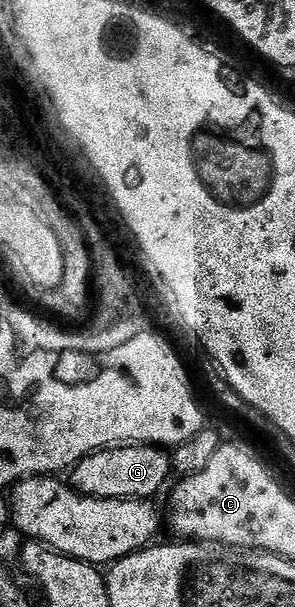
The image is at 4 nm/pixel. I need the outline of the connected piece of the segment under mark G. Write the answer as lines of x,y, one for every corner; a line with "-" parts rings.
120,444
114,448
98,450
81,459
70,471
69,482
79,493
86,498
141,498
154,499
155,493
167,482
167,477
172,477
173,467
171,454
166,449
158,446
140,446
138,444

